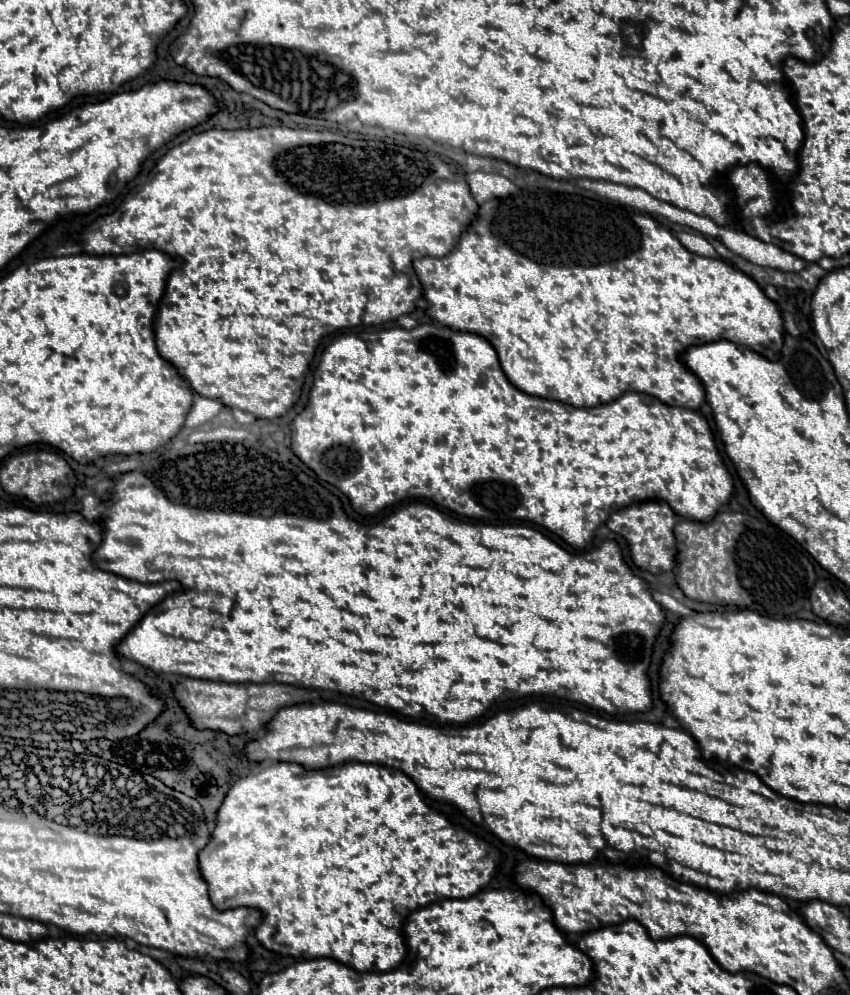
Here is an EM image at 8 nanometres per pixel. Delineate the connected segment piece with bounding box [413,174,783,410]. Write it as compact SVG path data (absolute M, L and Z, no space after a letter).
M535 174L535 178L529 182L529 186L519 188L515 194L509 194L505 198L487 200L479 206L477 216L469 222L465 232L459 236L455 248L443 256L443 258L419 258L413 262L413 270L421 282L423 298L429 302L427 314L439 322L441 326L447 326L457 332L469 332L483 336L491 346L495 348L501 368L507 376L507 380L519 388L525 394L541 396L549 400L559 400L571 406L581 408L593 408L599 404L607 404L623 396L625 392L641 392L649 394L663 404L669 406L681 406L695 410L701 402L705 402L705 390L697 376L689 372L683 362L679 360L679 354L685 352L689 346L695 344L707 344L715 340L729 340L739 346L747 346L769 360L777 360L781 356L783 346L783 318L777 310L777 306L763 294L759 284L751 280L741 270L735 270L727 262L719 258L705 258L699 254L689 252L681 242L665 228L661 228L651 216L637 214L635 210L621 206L619 202L613 202L609 198L601 198L595 192L583 190L571 182L565 180L553 180Z

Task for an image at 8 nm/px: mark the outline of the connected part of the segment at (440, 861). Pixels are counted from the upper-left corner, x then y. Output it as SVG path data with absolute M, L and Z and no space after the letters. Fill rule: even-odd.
M273 762L269 766L263 766L259 772L249 774L245 778L239 778L231 792L227 794L227 800L223 802L223 808L219 808L219 824L213 832L211 842L203 848L199 854L199 866L201 874L209 884L209 896L215 908L227 910L237 906L249 906L257 908L265 914L261 926L255 930L257 940L271 952L293 956L293 958L333 958L345 966L355 968L357 972L389 972L395 970L405 958L407 958L407 944L403 938L403 924L407 922L409 914L433 904L443 898L467 898L475 896L489 880L495 876L497 866L501 862L501 850L497 846L491 846L487 840L471 834L469 830L449 822L449 818L439 812L437 808L431 808L425 800L415 782L403 774L401 770L379 766L379 764L363 764L363 762L347 762L341 766L329 766L321 770L309 770L295 762Z

